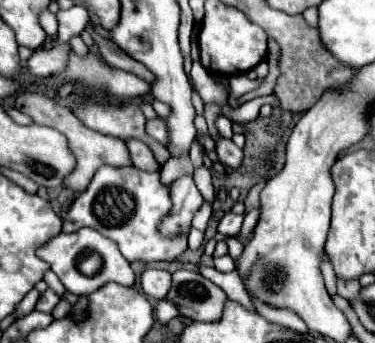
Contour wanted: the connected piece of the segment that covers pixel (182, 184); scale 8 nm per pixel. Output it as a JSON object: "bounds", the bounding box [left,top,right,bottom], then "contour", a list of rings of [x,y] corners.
{"bounds":[158,174,202,238],"contour":[[[182,174],[170,184],[172,208],[158,226],[158,232],[164,238],[174,238],[186,234],[192,228],[192,218],[202,206],[202,196],[194,184],[192,174]]]}

